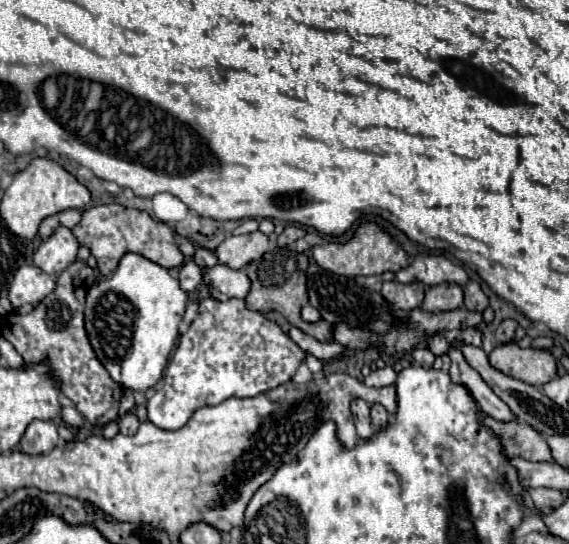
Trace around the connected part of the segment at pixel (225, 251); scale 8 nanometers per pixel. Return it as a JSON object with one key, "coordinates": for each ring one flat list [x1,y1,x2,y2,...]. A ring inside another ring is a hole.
{"coordinates":[[251,232,241,236,227,236,215,250,217,260,235,270,247,266,251,260,261,258,269,248,269,240,263,232]]}

